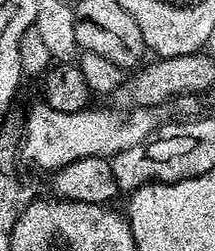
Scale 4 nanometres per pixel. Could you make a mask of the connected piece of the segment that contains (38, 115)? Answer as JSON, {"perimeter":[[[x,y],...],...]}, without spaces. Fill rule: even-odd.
{"perimeter":[[[38,101],[26,119],[26,140],[22,143],[22,151],[26,154],[27,161],[35,163],[40,170],[57,173],[70,163],[93,155],[113,157],[125,146],[126,142],[115,136],[113,129],[111,131],[104,120],[98,119],[94,109],[69,115],[53,111],[45,102]]]}

